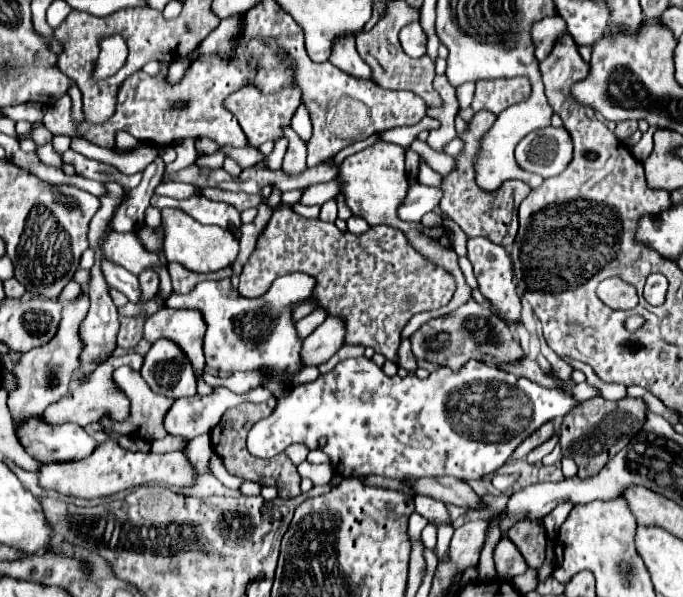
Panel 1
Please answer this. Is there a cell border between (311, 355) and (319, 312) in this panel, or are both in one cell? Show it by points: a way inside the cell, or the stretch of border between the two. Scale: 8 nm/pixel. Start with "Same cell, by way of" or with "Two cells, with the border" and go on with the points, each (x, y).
Two cells, with the border (303, 340), (306, 337), (308, 337), (310, 333), (313, 333), (326, 320), (326, 317), (329, 314)

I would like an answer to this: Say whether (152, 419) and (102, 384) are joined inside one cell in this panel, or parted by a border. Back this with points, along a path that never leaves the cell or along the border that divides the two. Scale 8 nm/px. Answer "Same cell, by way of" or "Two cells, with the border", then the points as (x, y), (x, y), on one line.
Two cells, with the border (119, 420), (127, 419), (129, 415), (129, 402), (127, 402), (127, 397), (122, 393), (122, 390), (119, 390), (113, 384), (111, 376), (116, 370)

